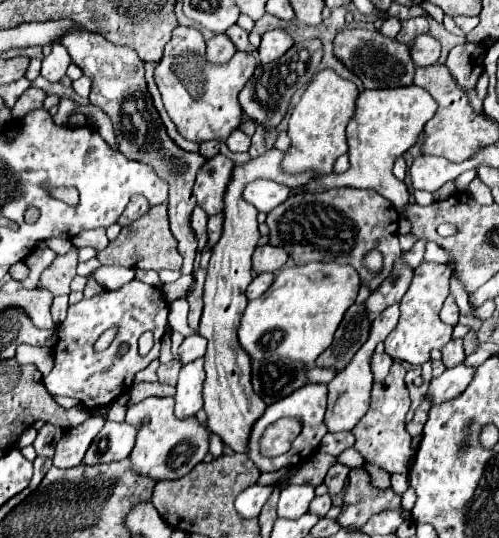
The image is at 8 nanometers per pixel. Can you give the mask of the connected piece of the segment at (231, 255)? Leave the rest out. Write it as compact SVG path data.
M267 150L263 156L249 160L247 164L235 166L233 180L229 182L229 190L225 194L225 224L221 240L213 246L213 256L209 260L207 268L207 280L203 288L203 316L199 324L199 334L209 340L207 354L205 354L205 384L203 384L203 398L205 398L205 412L207 412L207 430L217 434L225 446L229 446L233 452L247 452L249 442L249 430L253 428L253 422L265 412L265 402L253 392L251 386L251 358L245 354L237 340L239 320L243 316L243 310L247 306L245 290L249 282L253 280L251 274L251 256L257 248L257 210L247 204L241 198L241 192L245 184L267 178L281 182L283 186L303 186L315 178L313 172L305 174L285 174L281 170L281 158L283 154L279 150Z

